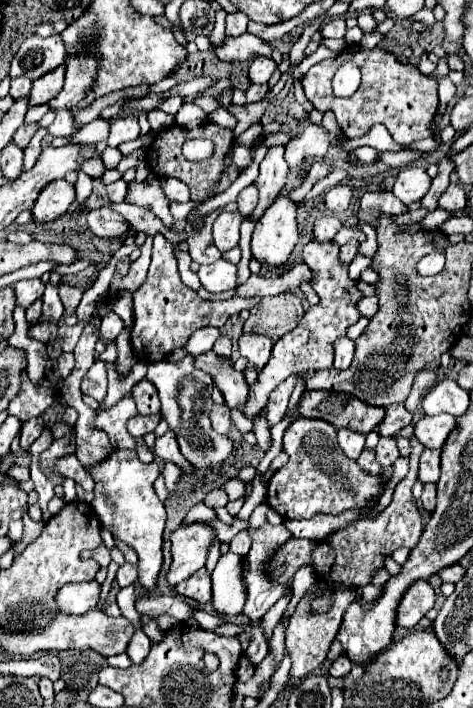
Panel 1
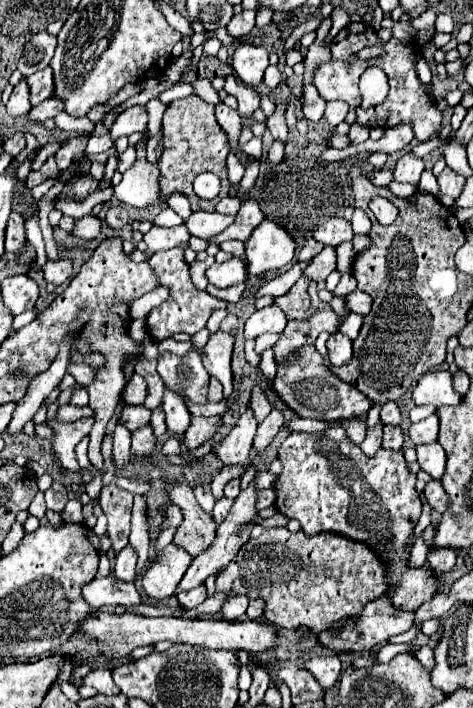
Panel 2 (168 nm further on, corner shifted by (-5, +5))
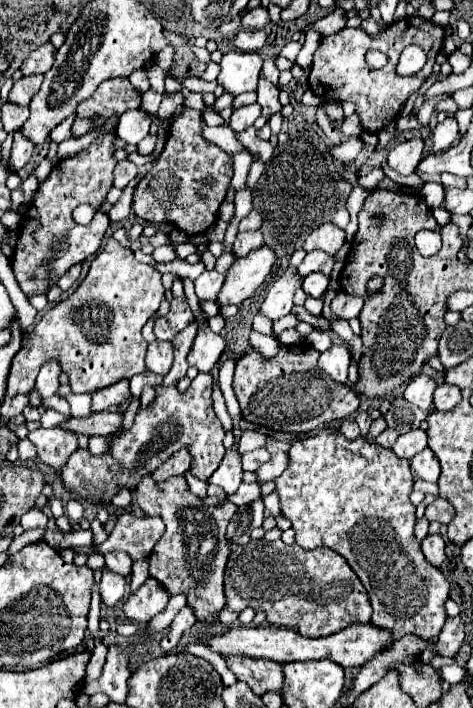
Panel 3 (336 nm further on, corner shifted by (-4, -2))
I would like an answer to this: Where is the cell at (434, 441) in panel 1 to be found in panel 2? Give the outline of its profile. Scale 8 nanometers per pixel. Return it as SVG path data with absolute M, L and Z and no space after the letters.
M431 414L429 418L417 422L417 424L411 424L407 434L411 438L411 442L415 446L419 444L429 444L429 442L437 442L437 432L439 432L439 420L437 420L437 414Z

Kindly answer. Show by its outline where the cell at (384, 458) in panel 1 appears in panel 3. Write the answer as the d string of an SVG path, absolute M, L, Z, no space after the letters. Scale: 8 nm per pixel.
M386 429L386 431L382 431L382 433L376 437L376 443L378 443L380 447L384 447L384 449L392 449L392 445L396 443L396 439L398 439L398 431Z

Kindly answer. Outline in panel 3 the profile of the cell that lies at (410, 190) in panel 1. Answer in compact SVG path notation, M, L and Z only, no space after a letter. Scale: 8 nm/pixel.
M410 139L398 143L388 155L388 165L400 175L412 175L418 163L422 161L422 149L424 149L422 139Z

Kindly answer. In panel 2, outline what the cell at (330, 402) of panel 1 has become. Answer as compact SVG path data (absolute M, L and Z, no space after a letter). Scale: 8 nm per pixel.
M309 344L309 348L301 348L301 352L297 354L297 364L277 364L277 374L271 382L271 388L301 418L317 418L327 422L351 420L367 414L373 404L357 388L349 386L331 370L327 370L323 356L315 350L313 344Z

